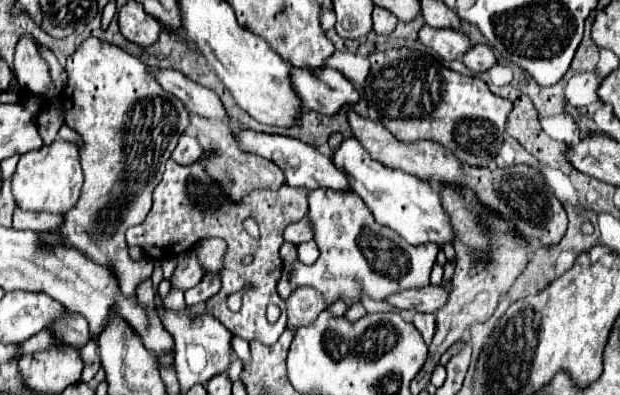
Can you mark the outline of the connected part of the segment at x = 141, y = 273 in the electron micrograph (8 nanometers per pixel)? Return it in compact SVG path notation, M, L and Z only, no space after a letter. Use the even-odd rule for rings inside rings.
M88 37L72 55L68 55L66 71L68 85L62 103L66 107L66 125L76 129L84 139L84 147L80 147L84 185L78 203L64 215L66 223L58 231L66 237L68 245L84 251L96 263L112 267L118 275L122 293L126 293L126 297L136 297L138 285L152 275L152 265L140 265L128 257L124 231L142 223L148 215L152 207L152 191L162 179L164 165L170 159L178 137L190 125L190 113L178 97L166 93L154 77L146 73L146 65L138 57L96 37Z

